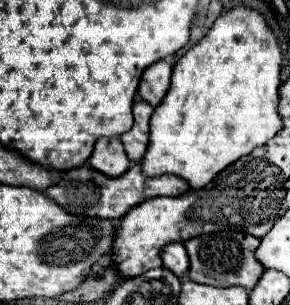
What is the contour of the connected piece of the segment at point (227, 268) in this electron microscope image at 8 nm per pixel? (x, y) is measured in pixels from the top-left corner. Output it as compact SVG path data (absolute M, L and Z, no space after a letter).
M210 233L192 237L186 243L186 251L190 257L190 269L188 277L196 283L214 285L214 287L234 287L240 285L244 289L254 289L260 275L264 273L264 267L256 261L254 251L260 245L260 239L248 233Z

